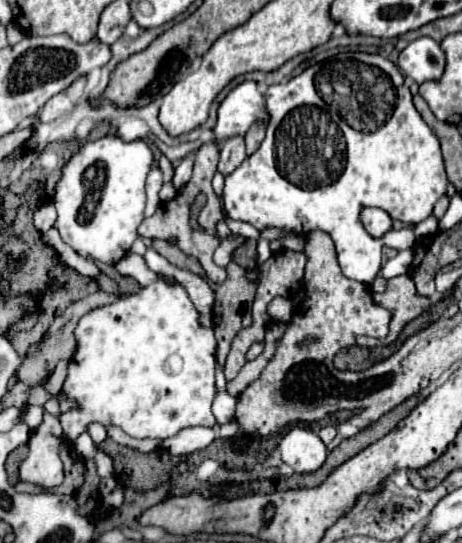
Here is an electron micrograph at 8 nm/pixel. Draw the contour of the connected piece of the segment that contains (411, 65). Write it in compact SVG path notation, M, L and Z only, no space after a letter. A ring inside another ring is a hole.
M420 37L400 53L398 67L406 77L412 77L416 83L438 81L446 67L446 55L442 53L440 43L432 37Z

